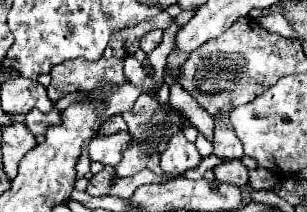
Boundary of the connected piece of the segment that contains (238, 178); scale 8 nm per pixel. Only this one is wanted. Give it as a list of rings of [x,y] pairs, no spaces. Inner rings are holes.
[[[228,160],[212,168],[214,176],[218,182],[228,182],[228,184],[238,184],[240,188],[248,182],[248,170],[242,166],[240,160]]]

